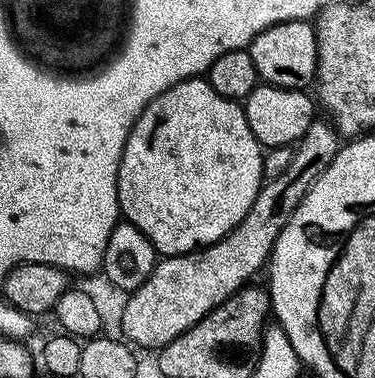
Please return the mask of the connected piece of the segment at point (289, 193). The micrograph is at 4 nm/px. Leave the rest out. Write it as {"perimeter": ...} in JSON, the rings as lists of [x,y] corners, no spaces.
{"perimeter":[[[315,118],[306,133],[303,134],[303,138],[298,140],[294,147],[291,165],[287,166],[283,174],[279,174],[279,178],[265,180],[262,183],[259,194],[255,198],[255,202],[251,202],[251,210],[247,210],[243,222],[236,224],[222,240],[209,244],[206,248],[198,248],[195,252],[184,252],[182,256],[166,256],[156,261],[150,276],[128,293],[129,301],[121,308],[122,333],[120,332],[120,335],[138,349],[160,350],[175,338],[179,338],[179,334],[183,334],[188,328],[198,324],[207,313],[218,308],[224,300],[246,287],[252,281],[249,279],[260,268],[262,271],[268,265],[269,256],[273,252],[273,247],[283,226],[287,226],[291,214],[297,212],[299,202],[306,196],[307,190],[317,180],[319,174],[334,160],[340,145],[341,138],[337,135],[336,129],[326,119]]]}

